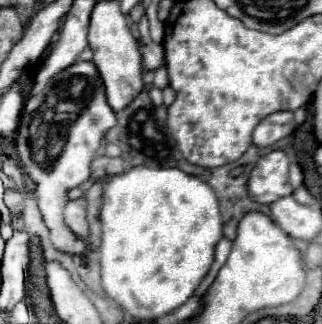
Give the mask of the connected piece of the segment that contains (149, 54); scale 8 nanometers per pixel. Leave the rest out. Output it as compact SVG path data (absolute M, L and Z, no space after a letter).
M147 16L141 18L139 22L139 32L141 32L141 54L143 54L143 68L145 70L157 70L159 66L165 64L165 50L161 44L155 44L149 38L149 20Z

